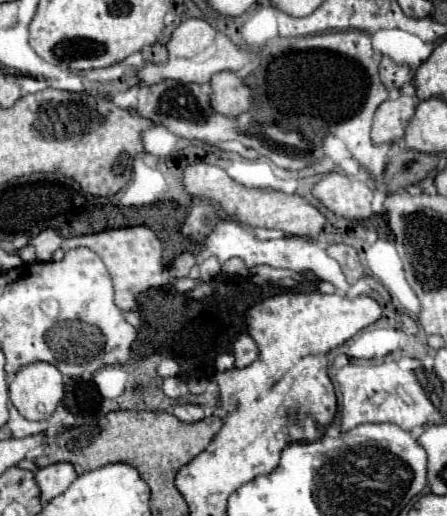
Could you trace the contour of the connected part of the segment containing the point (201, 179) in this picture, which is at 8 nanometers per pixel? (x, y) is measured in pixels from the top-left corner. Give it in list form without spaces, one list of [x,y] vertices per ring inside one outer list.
[[[194,162],[184,168],[182,174],[184,190],[196,198],[208,198],[222,206],[222,210],[236,222],[252,226],[252,228],[278,228],[284,230],[288,236],[316,240],[324,232],[324,216],[310,206],[302,196],[298,194],[282,194],[282,192],[266,192],[258,188],[246,188],[236,184],[222,168]]]

